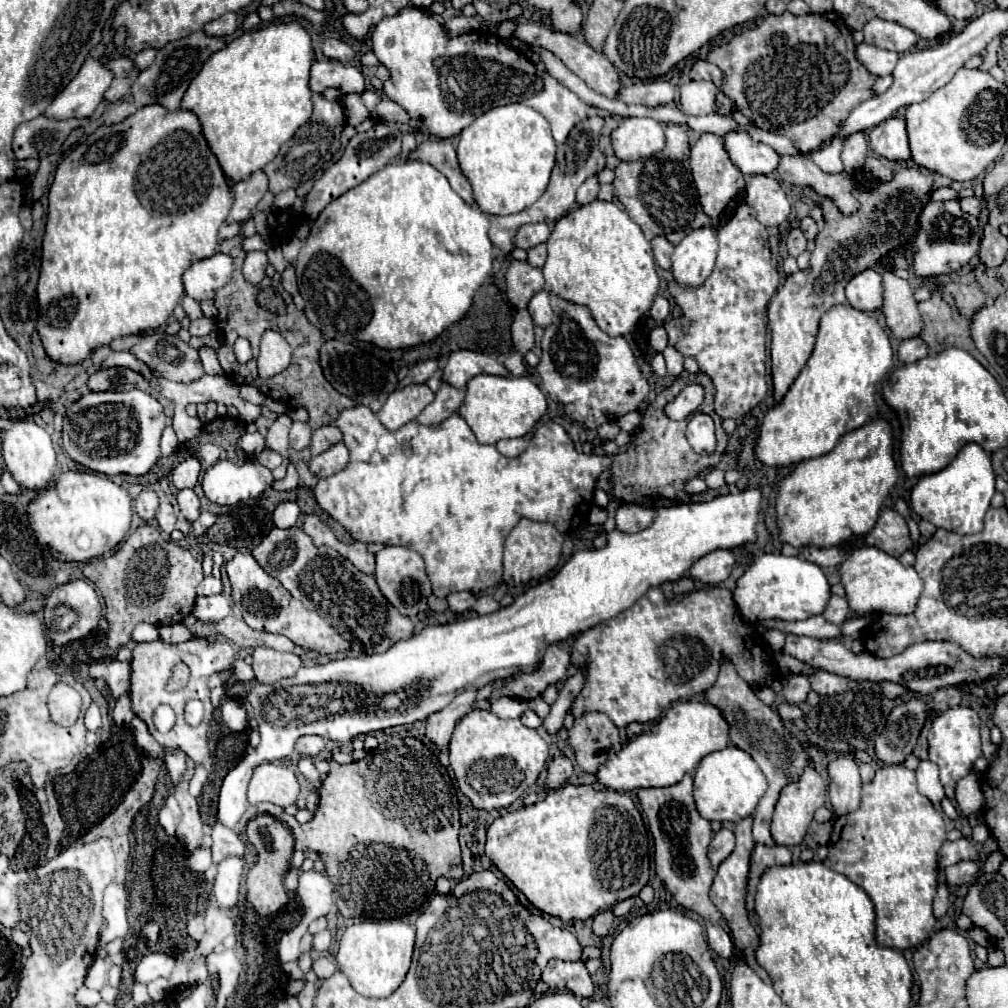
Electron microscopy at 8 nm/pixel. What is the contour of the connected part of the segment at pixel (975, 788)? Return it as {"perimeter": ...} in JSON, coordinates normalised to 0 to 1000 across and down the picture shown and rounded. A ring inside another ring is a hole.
{"perimeter":[[[962,767],[948,777],[948,795],[954,809],[958,811],[976,803],[976,789],[972,781],[972,771],[968,767]]]}

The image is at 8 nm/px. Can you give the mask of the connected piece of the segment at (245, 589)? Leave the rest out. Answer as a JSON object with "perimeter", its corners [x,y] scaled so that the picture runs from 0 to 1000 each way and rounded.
{"perimeter":[[[234,549],[232,555],[224,559],[224,566],[230,580],[230,594],[238,602],[240,614],[250,624],[278,628],[294,640],[313,646],[317,650],[337,648],[347,642],[313,606],[306,606],[296,594],[288,590],[288,586],[284,586],[272,572],[268,572],[248,549]]]}

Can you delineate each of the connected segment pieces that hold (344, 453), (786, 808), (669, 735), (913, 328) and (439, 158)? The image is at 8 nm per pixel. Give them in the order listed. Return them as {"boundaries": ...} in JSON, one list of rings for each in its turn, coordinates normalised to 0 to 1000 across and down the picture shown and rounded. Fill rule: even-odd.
{"boundaries":[[[[333,439],[329,441],[325,447],[310,453],[308,457],[308,465],[315,471],[315,473],[325,473],[331,471],[335,467],[339,467],[345,461],[345,445],[341,439]]],[[[802,759],[796,765],[792,775],[784,775],[774,785],[774,791],[772,791],[772,797],[770,797],[770,803],[768,803],[768,811],[766,811],[766,830],[768,830],[768,834],[772,838],[780,838],[780,840],[792,838],[798,832],[804,814],[808,813],[808,805],[812,801],[815,801],[817,795],[819,795],[819,777],[813,771],[813,767],[808,761]]],[[[673,695],[669,697],[653,719],[625,733],[611,749],[607,749],[599,761],[591,767],[593,775],[609,785],[631,785],[635,781],[665,781],[673,777],[681,767],[688,767],[692,755],[724,739],[724,719],[716,705],[700,695]]],[[[877,265],[875,285],[877,285],[875,309],[879,313],[881,326],[891,336],[903,336],[913,332],[915,316],[913,316],[909,297],[901,279],[889,275],[885,267]]],[[[423,136],[413,150],[407,154],[407,158],[415,158],[415,160],[423,160],[427,164],[431,164],[438,174],[442,174],[442,178],[446,180],[446,184],[450,186],[450,189],[466,203],[470,203],[468,197],[468,188],[464,178],[460,176],[460,172],[456,170],[454,158],[452,158],[452,150],[448,146],[446,138],[433,138],[433,136]],[[429,144],[429,150],[427,150]]]]}

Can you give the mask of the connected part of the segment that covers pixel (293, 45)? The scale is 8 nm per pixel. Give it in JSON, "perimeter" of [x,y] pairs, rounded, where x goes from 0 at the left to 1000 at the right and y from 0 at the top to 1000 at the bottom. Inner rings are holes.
{"perimeter":[[[280,21],[240,33],[220,51],[214,51],[202,63],[200,70],[190,78],[181,98],[181,108],[196,114],[200,132],[228,180],[244,178],[248,176],[248,172],[268,162],[276,154],[280,142],[284,142],[296,130],[296,126],[302,124],[304,118],[308,118],[310,90],[306,86],[306,78],[310,61],[312,51],[308,31],[296,21]]]}

